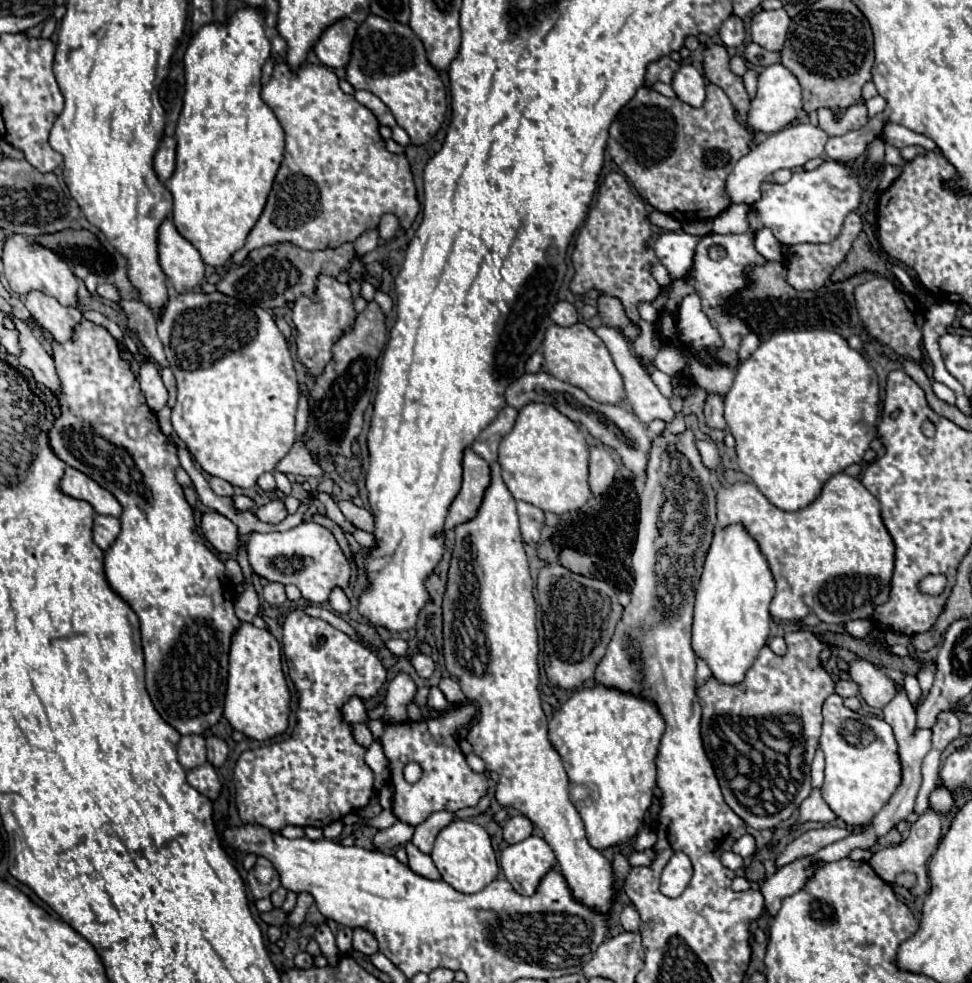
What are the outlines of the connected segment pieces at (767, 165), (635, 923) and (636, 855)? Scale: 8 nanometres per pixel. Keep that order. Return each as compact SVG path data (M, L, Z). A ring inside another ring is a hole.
M797 123L787 125L785 129L769 135L763 143L759 143L755 149L751 149L743 159L737 161L735 169L727 177L727 195L733 203L749 203L753 205L761 197L761 183L771 177L777 169L793 169L803 167L807 161L821 157L825 153L825 143L829 141L829 135L819 127L811 123Z
M625 907L621 913L621 925L625 931L637 931L639 927L639 913L633 907Z
M645 849L645 851L633 851L631 853L631 865L651 865L653 863L653 849Z

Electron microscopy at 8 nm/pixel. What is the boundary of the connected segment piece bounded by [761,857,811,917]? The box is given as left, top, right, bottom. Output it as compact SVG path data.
M811 857L797 859L777 869L777 873L773 873L761 883L761 893L765 897L765 911L769 917L775 917L783 897L797 893L805 885L805 881L811 877L809 863L811 863Z

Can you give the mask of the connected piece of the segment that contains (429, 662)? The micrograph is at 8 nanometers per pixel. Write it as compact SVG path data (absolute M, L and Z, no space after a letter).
M417 653L417 655L413 655L411 663L413 663L413 667L415 667L417 675L419 675L419 677L423 677L423 679L431 677L431 675L433 675L433 671L435 671L433 659L431 659L431 657L427 657L427 655L423 655L423 653Z

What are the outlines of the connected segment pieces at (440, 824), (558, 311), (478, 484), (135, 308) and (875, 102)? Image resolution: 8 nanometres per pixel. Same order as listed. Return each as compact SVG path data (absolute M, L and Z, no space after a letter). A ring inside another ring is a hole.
M461 809L457 813L451 811L437 811L433 815L429 815L421 825L415 827L415 835L413 835L413 845L419 847L423 853L431 853L433 849L433 841L439 835L441 829L445 829L451 821L455 819L471 819L479 813L479 809Z
M559 301L551 311L551 319L561 327L569 327L569 325L575 325L579 321L579 315L571 303Z
M467 447L463 455L463 485L453 503L449 505L449 513L443 527L445 531L469 521L477 513L489 481L489 463L477 453L473 453L471 447Z
M129 299L121 301L121 307L127 313L127 329L133 333L133 337L139 339L139 343L147 349L147 353L159 363L159 365L169 365L163 353L163 345L157 337L157 327L155 327L155 315L151 309L139 301L139 299Z
M873 97L873 99L869 99L869 101L865 101L865 105L867 105L868 109L868 118L872 118L878 113L881 113L883 109L885 109L885 99L883 97Z

